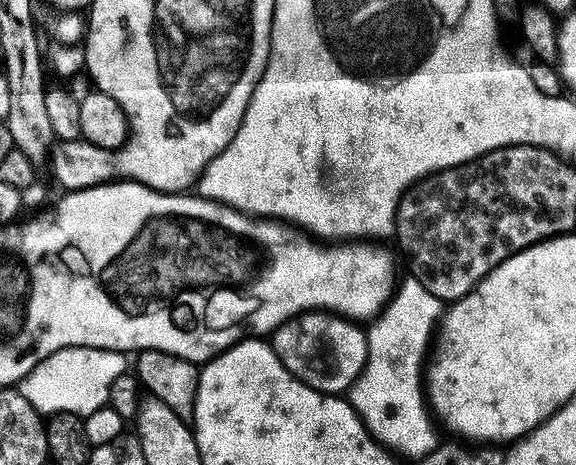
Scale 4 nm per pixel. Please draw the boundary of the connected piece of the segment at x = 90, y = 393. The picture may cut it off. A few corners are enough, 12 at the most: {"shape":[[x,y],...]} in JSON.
{"shape":[[71,345],[18,392],[41,415],[107,406],[125,354]]}

